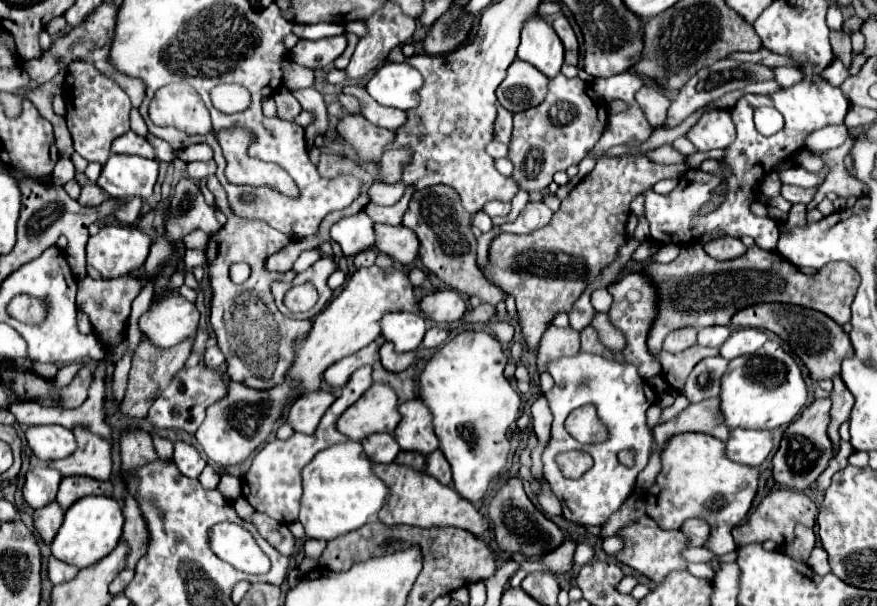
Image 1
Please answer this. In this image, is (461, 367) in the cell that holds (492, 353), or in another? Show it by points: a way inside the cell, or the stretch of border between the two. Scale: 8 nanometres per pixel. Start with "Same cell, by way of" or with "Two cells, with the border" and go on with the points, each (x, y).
Same cell, by way of (476, 361)

